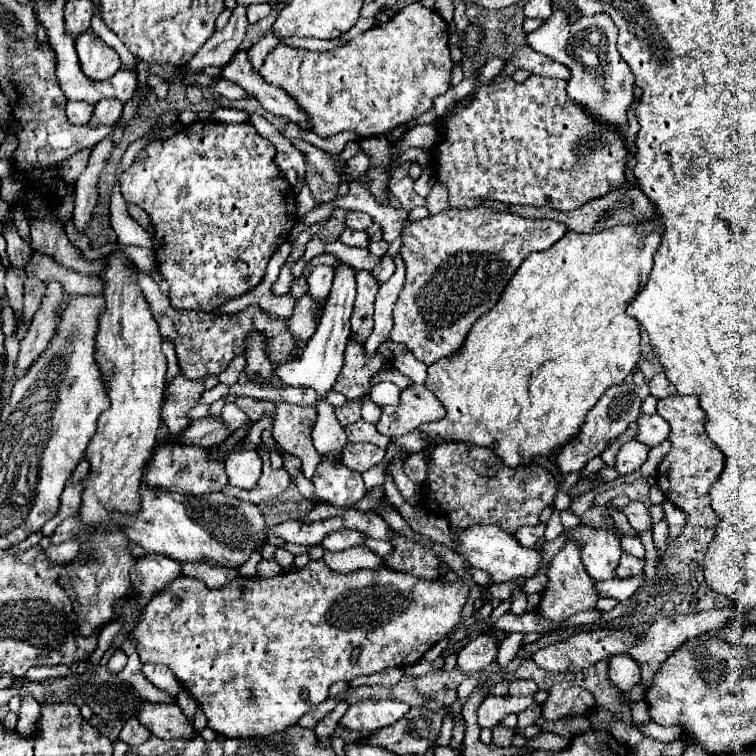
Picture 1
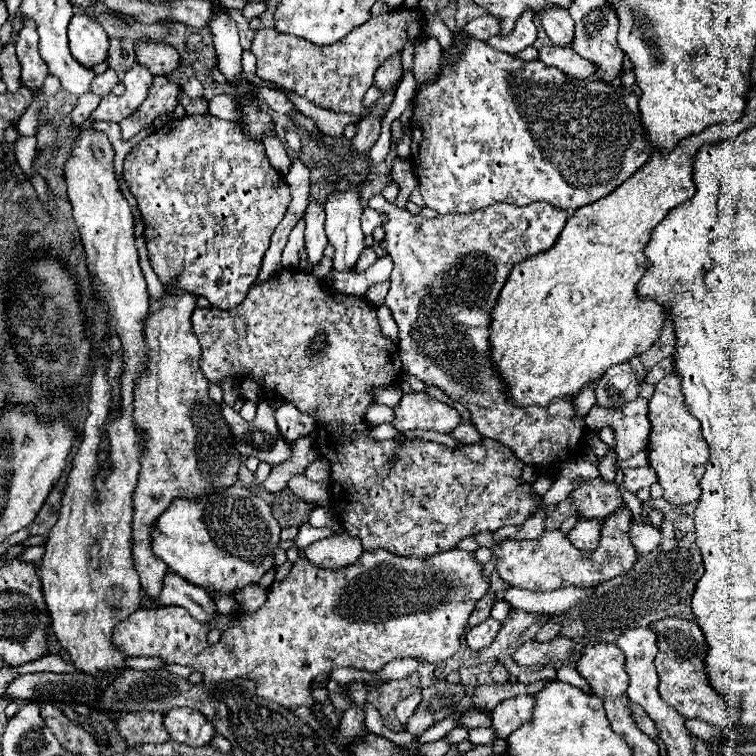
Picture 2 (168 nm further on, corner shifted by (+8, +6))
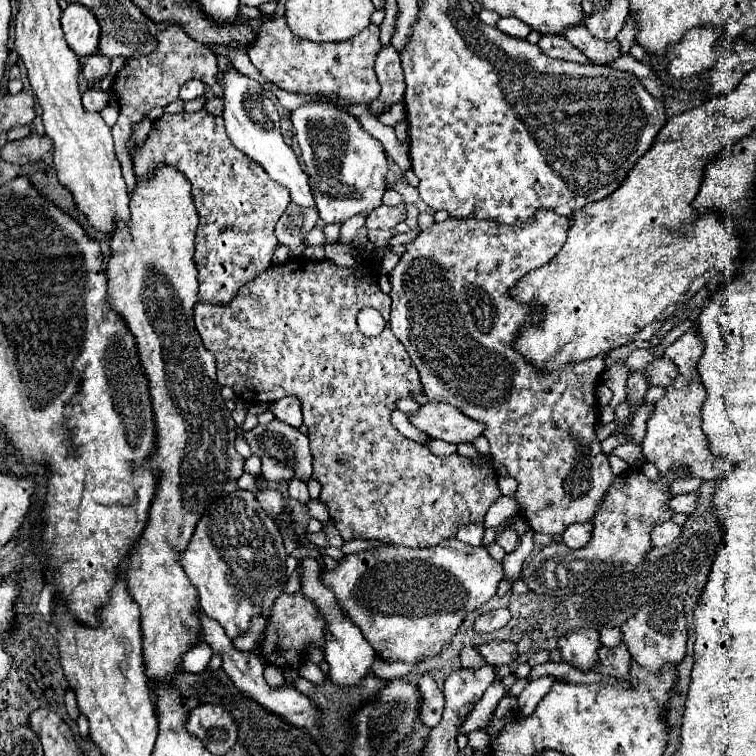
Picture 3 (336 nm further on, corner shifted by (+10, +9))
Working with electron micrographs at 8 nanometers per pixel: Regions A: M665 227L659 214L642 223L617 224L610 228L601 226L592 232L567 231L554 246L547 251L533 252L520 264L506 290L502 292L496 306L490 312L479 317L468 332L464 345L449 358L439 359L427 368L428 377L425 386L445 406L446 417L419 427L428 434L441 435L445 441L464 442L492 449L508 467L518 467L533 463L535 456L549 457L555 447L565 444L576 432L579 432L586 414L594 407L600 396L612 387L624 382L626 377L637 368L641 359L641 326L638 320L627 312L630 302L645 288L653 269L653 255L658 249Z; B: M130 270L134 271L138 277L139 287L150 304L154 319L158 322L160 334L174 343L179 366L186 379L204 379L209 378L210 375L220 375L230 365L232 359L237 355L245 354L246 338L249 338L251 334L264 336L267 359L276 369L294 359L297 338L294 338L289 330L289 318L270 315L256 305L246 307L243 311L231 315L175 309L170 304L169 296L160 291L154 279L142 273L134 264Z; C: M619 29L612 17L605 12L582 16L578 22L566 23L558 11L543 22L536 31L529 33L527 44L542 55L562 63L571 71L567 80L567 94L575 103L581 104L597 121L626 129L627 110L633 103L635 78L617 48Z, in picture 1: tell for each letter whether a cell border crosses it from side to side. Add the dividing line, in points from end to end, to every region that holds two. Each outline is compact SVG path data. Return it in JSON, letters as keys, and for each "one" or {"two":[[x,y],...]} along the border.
{"A":"one","B":"one","C":"one"}

